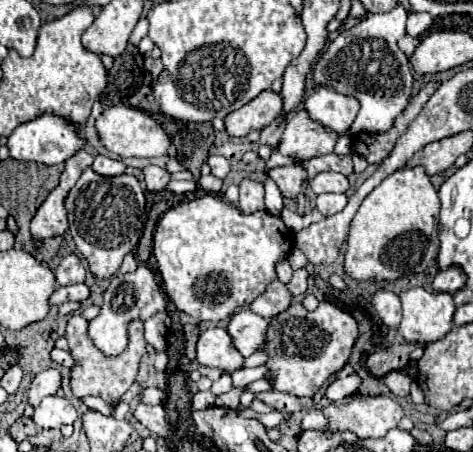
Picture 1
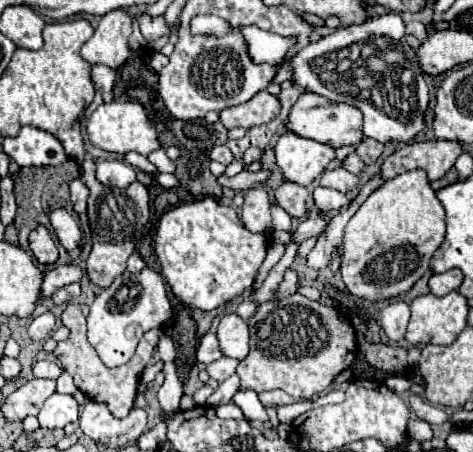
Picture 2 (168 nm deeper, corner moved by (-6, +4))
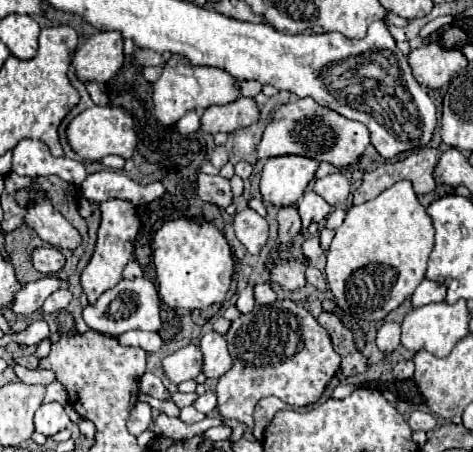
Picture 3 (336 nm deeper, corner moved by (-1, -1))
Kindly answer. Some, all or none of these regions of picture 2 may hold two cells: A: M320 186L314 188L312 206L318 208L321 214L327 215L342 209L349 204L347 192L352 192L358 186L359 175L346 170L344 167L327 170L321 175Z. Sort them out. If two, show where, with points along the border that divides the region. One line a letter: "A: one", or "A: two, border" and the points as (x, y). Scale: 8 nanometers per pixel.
A: two, border (320, 186), (332, 187), (345, 194)

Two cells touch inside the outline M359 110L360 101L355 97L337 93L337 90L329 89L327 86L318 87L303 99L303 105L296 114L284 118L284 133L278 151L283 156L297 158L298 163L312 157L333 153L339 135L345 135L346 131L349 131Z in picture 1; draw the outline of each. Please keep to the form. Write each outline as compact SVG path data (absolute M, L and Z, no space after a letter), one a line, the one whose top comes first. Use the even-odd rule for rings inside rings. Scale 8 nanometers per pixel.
M322 86L305 97L302 106L308 110L313 121L320 122L325 128L334 130L339 135L345 135L358 115L360 101Z
M300 106L296 114L284 118L284 121L284 133L278 147L283 156L295 157L300 163L312 157L333 153L339 134L313 121L305 107Z

